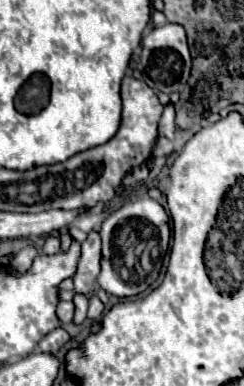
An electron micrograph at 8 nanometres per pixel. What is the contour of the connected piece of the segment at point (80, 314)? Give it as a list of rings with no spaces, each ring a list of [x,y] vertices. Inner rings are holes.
[[[75,293],[73,295],[73,303],[75,303],[75,321],[81,323],[85,319],[85,307],[87,307],[87,297]]]

